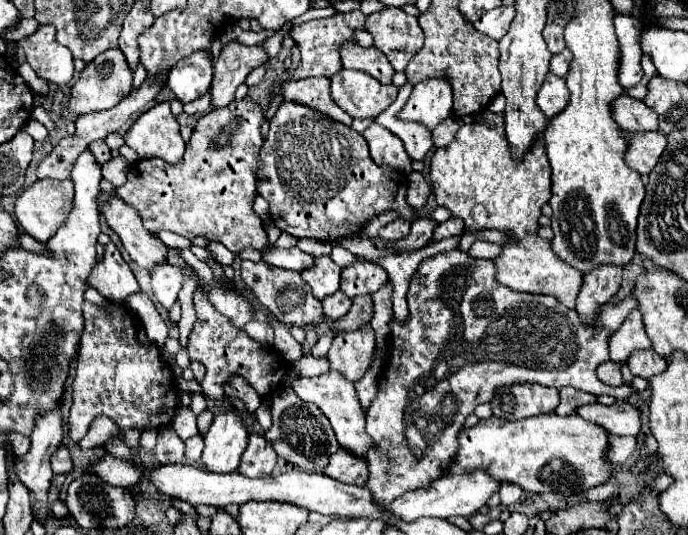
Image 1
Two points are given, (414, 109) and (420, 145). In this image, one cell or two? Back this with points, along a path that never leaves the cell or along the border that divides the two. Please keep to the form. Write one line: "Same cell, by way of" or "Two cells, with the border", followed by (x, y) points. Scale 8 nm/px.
Two cells, with the border (413, 85), (411, 95), (405, 106), (401, 108), (400, 113), (397, 114), (397, 118), (406, 123), (421, 123), (432, 133)

